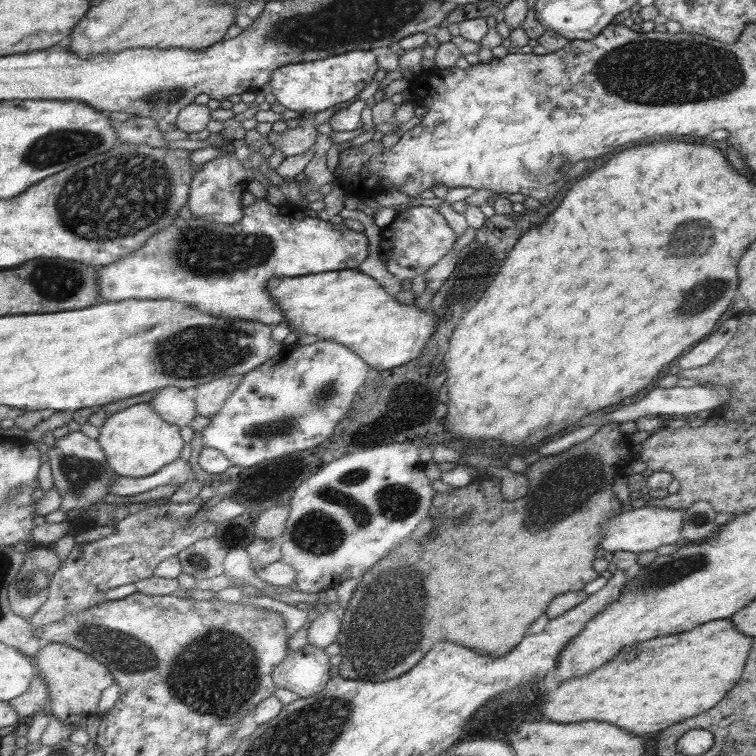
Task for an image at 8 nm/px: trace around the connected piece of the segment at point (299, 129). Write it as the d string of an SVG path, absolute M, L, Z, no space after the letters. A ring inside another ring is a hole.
M302 113L299 119L300 125L295 128L286 128L281 133L269 131L266 140L273 146L273 150L280 151L284 156L295 156L314 144L318 132L313 115Z

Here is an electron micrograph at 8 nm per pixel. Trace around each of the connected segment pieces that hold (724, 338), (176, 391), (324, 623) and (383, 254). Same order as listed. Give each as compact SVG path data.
M737 316L721 320L709 335L694 344L685 355L678 358L679 368L692 369L709 364L713 359L719 357L719 352L735 335L737 328Z
M167 386L151 392L149 404L163 420L178 427L189 426L189 422L197 416L192 397L177 387Z
M329 606L306 628L306 642L315 648L323 649L332 642L336 642L340 628L340 615L335 607Z
M411 206L402 215L396 215L391 224L380 228L379 238L379 257L385 270L402 281L421 276L439 262L453 249L457 237L435 207Z

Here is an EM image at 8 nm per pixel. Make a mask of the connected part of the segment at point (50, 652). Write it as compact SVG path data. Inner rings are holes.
M42 643L33 662L48 691L46 711L69 728L83 727L85 720L97 714L101 692L114 684L113 676L103 664L66 644Z

